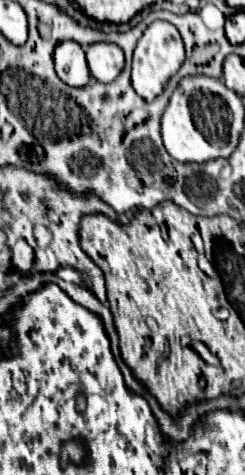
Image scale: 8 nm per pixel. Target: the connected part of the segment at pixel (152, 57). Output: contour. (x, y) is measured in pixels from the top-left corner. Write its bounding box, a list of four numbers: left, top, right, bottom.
[132,21,184,101]

